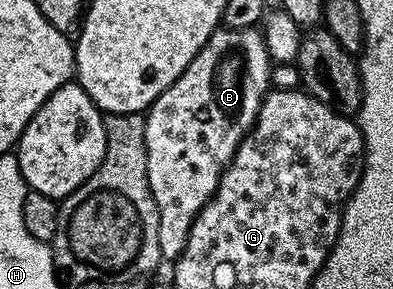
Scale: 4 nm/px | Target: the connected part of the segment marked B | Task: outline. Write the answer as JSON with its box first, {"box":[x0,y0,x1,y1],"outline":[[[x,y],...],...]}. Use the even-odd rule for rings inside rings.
{"box":[144,27,274,262],"outline":[[[217,27],[210,35],[210,39],[206,39],[204,46],[198,51],[198,55],[194,55],[194,59],[186,67],[186,71],[182,71],[180,78],[166,91],[162,91],[162,95],[158,95],[155,103],[147,109],[144,117],[144,126],[146,127],[146,135],[144,136],[146,139],[146,175],[150,183],[150,191],[154,195],[154,203],[158,207],[158,247],[160,248],[161,258],[165,262],[175,262],[176,258],[182,255],[194,219],[202,211],[204,204],[214,195],[214,191],[220,182],[220,177],[224,174],[224,169],[232,162],[232,156],[236,154],[238,146],[244,142],[245,135],[252,130],[252,124],[256,121],[260,105],[264,101],[264,95],[270,89],[268,80],[272,77],[272,69],[274,70],[274,62],[268,56],[264,35],[259,28],[225,29]]]}

